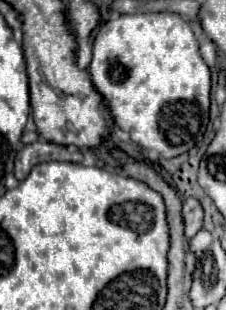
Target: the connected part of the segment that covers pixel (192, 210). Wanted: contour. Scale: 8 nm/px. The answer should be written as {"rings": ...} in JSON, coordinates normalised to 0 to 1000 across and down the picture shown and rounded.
{"rings":[[[823,639],[805,652],[805,703],[814,703],[814,755],[850,768],[894,735],[894,665],[867,639]]]}

